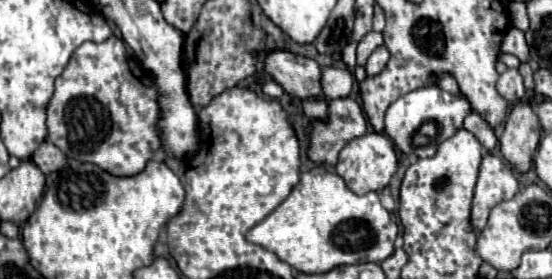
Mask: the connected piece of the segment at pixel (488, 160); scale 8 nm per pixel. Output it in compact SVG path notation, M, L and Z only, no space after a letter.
M486 153L480 165L480 175L472 201L472 225L476 227L476 233L486 227L490 209L504 199L512 199L516 193L518 181L512 173L512 167L506 165L500 157Z

